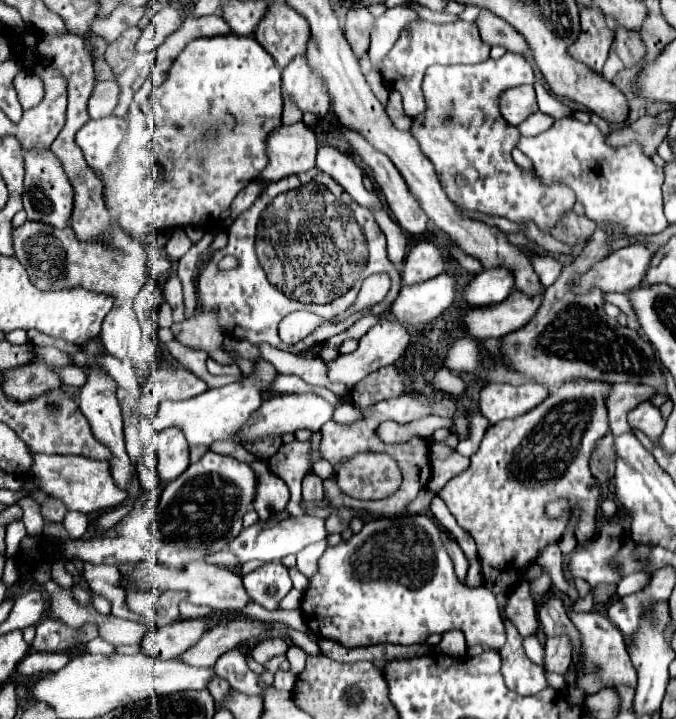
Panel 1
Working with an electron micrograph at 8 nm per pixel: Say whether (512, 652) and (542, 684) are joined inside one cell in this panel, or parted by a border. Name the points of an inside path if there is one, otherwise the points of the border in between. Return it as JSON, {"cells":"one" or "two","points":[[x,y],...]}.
{"cells":"one","points":[[532,684]]}

